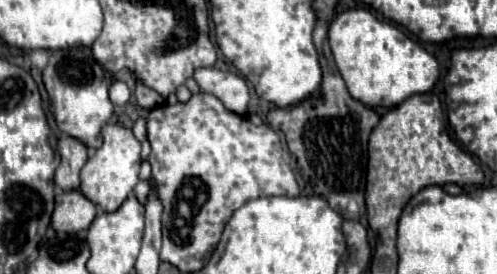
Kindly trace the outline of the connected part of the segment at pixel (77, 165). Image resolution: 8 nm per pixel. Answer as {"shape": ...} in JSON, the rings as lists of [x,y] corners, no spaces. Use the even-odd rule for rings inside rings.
{"shape":[[[61,136],[57,142],[57,152],[61,154],[61,164],[55,170],[55,184],[61,190],[79,188],[79,172],[87,160],[87,148],[71,136]]]}

